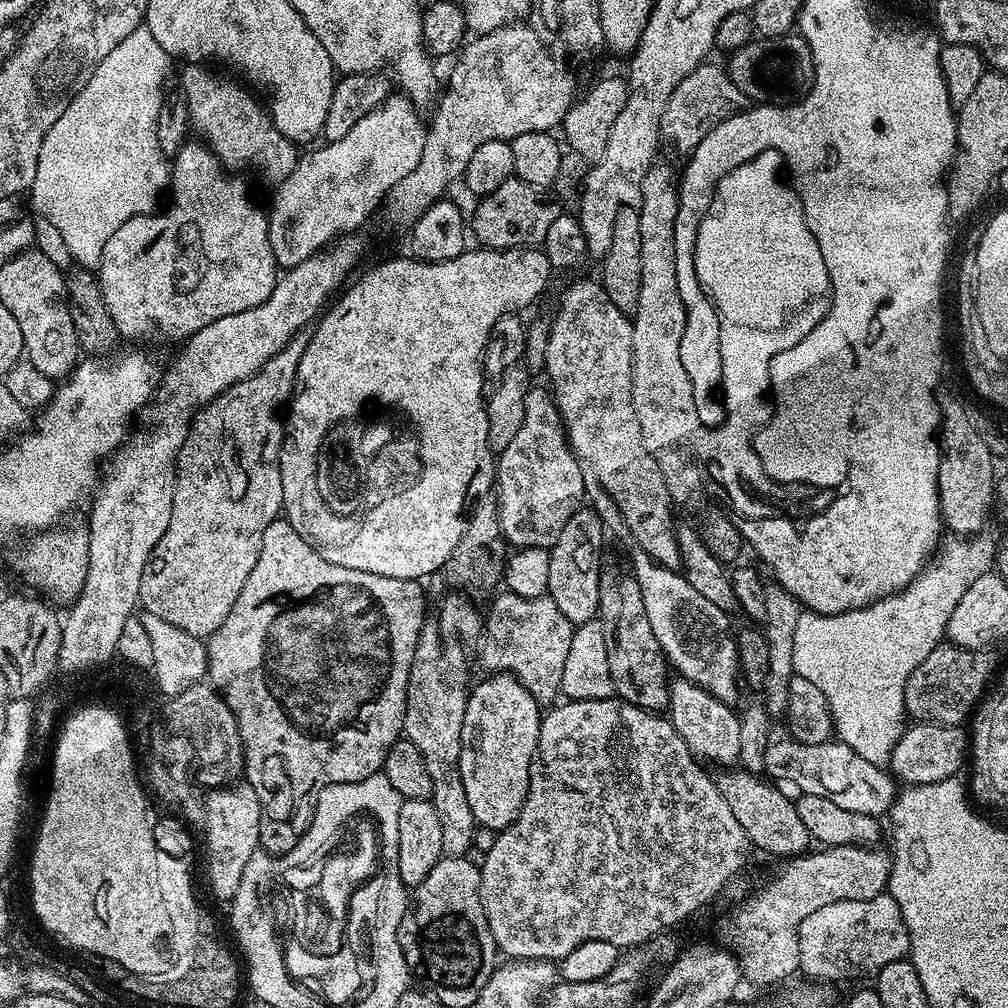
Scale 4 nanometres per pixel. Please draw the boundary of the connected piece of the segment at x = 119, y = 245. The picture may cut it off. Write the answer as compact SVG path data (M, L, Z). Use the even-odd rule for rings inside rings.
M185 142L171 161L172 201L168 209L122 222L110 234L106 246L102 246L100 289L106 298L106 310L110 310L110 318L114 318L114 326L118 326L125 341L141 340L144 344L183 341L202 330L202 326L226 318L226 314L238 314L266 302L276 285L278 265L274 250L270 250L265 209L252 201L248 184L240 177L243 175L226 170L207 144L192 143Z

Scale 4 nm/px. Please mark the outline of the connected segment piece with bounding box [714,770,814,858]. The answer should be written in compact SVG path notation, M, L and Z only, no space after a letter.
M736 770L717 771L720 773L715 773L714 779L722 798L726 798L730 810L734 810L734 818L738 818L742 830L746 830L749 845L753 849L761 848L772 856L784 856L783 858L805 855L813 847L814 841L802 823L802 818L798 818L796 800L779 792L780 788L763 775L747 770L732 771Z

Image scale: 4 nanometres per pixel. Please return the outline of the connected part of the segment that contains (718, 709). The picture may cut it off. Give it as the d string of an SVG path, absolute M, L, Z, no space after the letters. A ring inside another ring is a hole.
M675 677L669 683L668 718L686 742L687 749L698 760L720 764L716 766L732 766L739 761L740 717L731 705L718 700L705 688L685 678Z

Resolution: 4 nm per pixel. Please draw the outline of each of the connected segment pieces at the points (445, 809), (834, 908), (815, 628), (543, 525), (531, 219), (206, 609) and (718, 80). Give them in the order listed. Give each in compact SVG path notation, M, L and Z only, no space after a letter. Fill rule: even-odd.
M426 622L420 631L418 646L414 650L414 662L410 666L410 678L406 690L406 714L404 715L403 735L414 746L418 746L418 754L426 761L426 771L432 783L432 805L438 810L438 819L442 822L442 850L444 856L468 856L474 848L477 822L474 810L470 810L470 801L466 799L466 790L462 787L460 773L460 755L462 754L462 722L466 714L468 692L460 683L464 680L464 664L456 657L452 648L444 648L446 643L439 627L435 623Z
M887 894L865 900L843 900L830 902L830 906L818 906L818 910L814 910L814 914L806 914L806 918L802 918L802 926L798 926L799 971L808 975L805 977L824 982L852 980L855 976L875 978L882 966L905 959L911 951L910 934L898 910L898 902L894 902L894 898Z
M936 555L901 592L893 596L883 596L865 608L855 608L842 614L818 614L801 611L798 626L794 629L794 673L814 682L825 694L832 715L832 726L838 740L850 746L859 755L879 766L889 763L892 751L906 729L904 711L904 691L906 678L935 648L945 639L950 614L962 594L958 588L952 588L944 576L946 562Z
M532 387L526 394L526 418L522 418L518 434L514 434L514 439L510 441L510 446L506 446L506 450L498 453L494 464L494 495L500 519L500 534L513 549L551 550L554 542L558 542L558 534L562 534L566 522L570 522L570 514L577 512L585 503L579 462L580 457L572 451L566 437L564 419L560 416L556 397L547 387Z
M515 178L502 182L498 190L488 196L481 196L475 201L476 209L470 212L470 232L480 239L486 248L523 248L525 246L543 245L546 230L550 230L554 218L562 215L547 191L530 186Z
M307 335L295 336L285 348L274 354L274 358L250 374L250 378L230 386L200 409L178 454L170 526L166 526L166 534L162 534L158 546L154 546L146 570L142 570L140 604L143 611L162 618L162 622L170 622L170 626L178 626L178 630L186 630L186 634L207 638L226 622L234 602L238 602L238 594L242 594L242 586L246 586L246 578L250 578L250 570L254 570L258 562L266 526L281 515L284 503L280 448L284 445L286 431L282 409L296 386L298 362L302 362L307 345ZM224 467L236 472L237 482L244 487L241 496L224 496Z
M713 62L699 64L693 72L686 74L682 82L678 82L678 90L670 94L670 102L666 102L666 110L662 114L660 123L660 135L665 141L668 140L683 154L690 154L722 122L726 122L730 117L737 116L745 111L746 97L738 86L728 76L727 67L720 68Z

